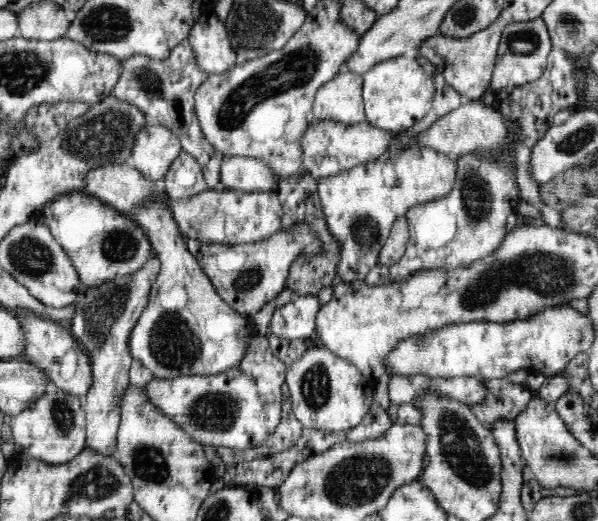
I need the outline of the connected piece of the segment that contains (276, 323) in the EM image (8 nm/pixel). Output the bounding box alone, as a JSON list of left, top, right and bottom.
[268,295,320,340]

